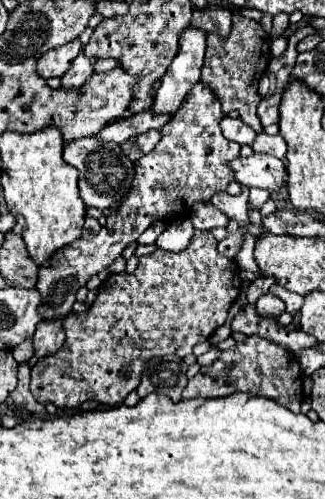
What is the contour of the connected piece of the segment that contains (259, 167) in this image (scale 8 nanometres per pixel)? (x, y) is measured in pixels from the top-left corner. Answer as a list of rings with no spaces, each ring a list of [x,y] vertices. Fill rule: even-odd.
[[[253,153],[251,157],[241,157],[231,163],[235,179],[249,187],[259,187],[267,191],[279,191],[287,181],[287,167],[283,161],[271,155]]]

